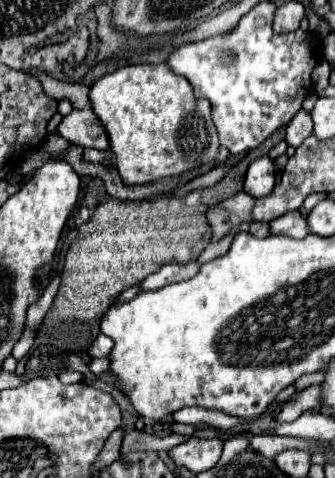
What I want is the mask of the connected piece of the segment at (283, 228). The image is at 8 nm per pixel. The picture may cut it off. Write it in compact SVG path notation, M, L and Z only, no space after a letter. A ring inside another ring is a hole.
M290 211L278 219L274 219L270 223L270 233L272 235L288 235L288 237L294 237L294 239L302 239L310 233L308 225L306 225L306 219L300 211Z

